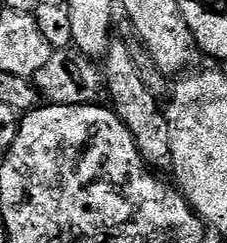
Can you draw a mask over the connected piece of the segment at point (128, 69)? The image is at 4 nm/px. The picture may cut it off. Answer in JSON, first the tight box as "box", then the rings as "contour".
{"box":[105,40,173,168],"contour":[[[119,40],[112,41],[111,47],[107,49],[107,56],[105,59],[105,94],[108,99],[111,97],[111,102],[109,101],[110,109],[114,110],[119,119],[121,119],[122,122],[124,122],[129,128],[131,139],[135,141],[135,148],[139,151],[144,163],[146,163],[146,165],[151,168],[159,168],[155,166],[165,166],[165,168],[170,167],[171,157],[173,156],[173,135],[169,133],[169,120],[167,119],[164,107],[162,105],[159,107],[159,102],[157,99],[155,99],[154,92],[151,91],[149,87],[147,87],[147,82],[145,79],[143,79],[143,74],[141,71],[139,71],[139,66],[137,63],[135,63],[135,58],[133,55],[131,55],[130,48],[127,47],[125,43],[119,42]]]}

